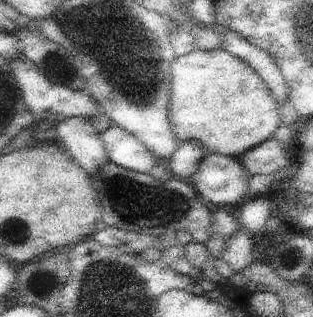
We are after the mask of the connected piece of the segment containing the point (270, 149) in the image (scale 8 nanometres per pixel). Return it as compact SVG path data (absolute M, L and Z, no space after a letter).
M270 137L266 142L247 151L246 154L240 155L238 159L247 173L250 173L250 177L270 173L278 175L284 171L290 173L296 165L296 157L283 151L282 148L285 148L282 143Z

